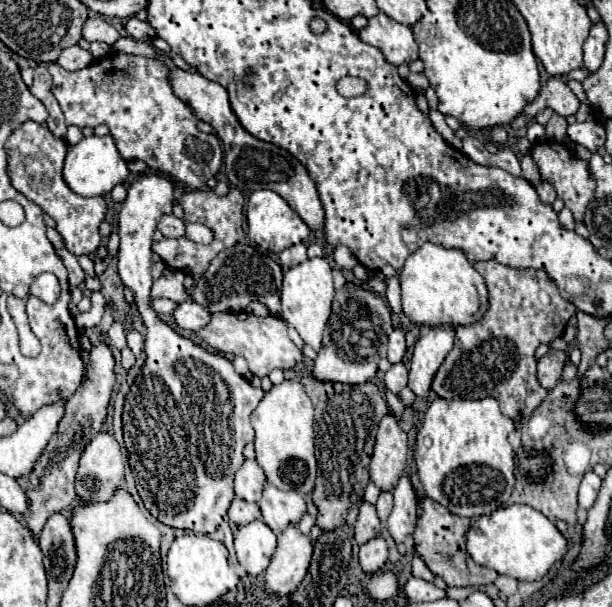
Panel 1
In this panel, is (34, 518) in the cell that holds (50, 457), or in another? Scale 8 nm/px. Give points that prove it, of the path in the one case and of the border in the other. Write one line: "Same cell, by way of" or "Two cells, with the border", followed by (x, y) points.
Same cell, by way of (47, 489)

